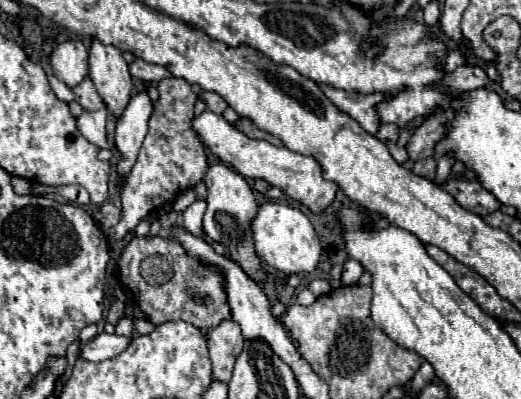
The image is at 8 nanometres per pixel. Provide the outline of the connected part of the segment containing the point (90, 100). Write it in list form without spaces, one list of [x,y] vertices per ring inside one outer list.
[[[85,78],[79,86],[73,88],[75,92],[75,100],[85,108],[85,110],[99,110],[103,106],[103,100],[99,98],[97,90],[95,90],[95,84],[91,82],[91,78]]]

